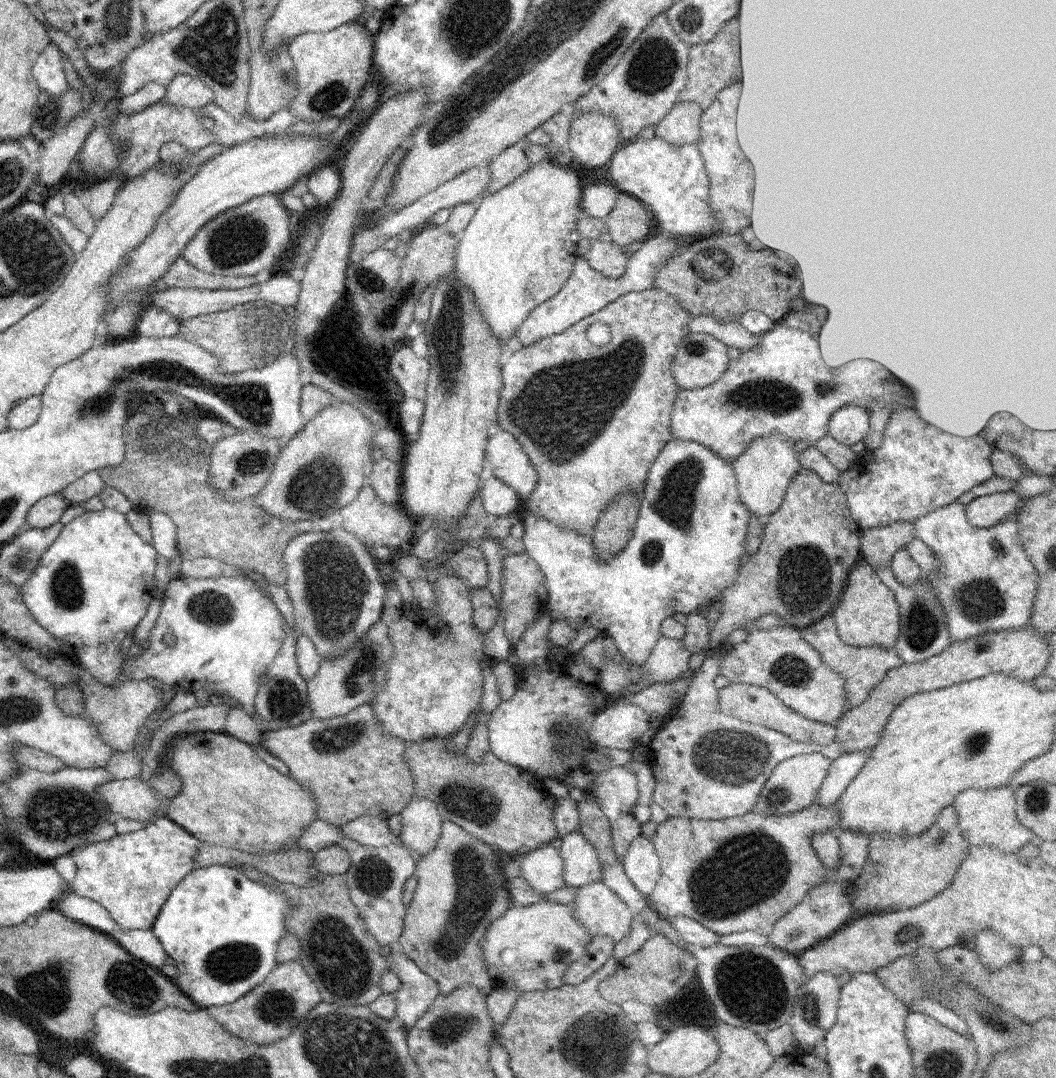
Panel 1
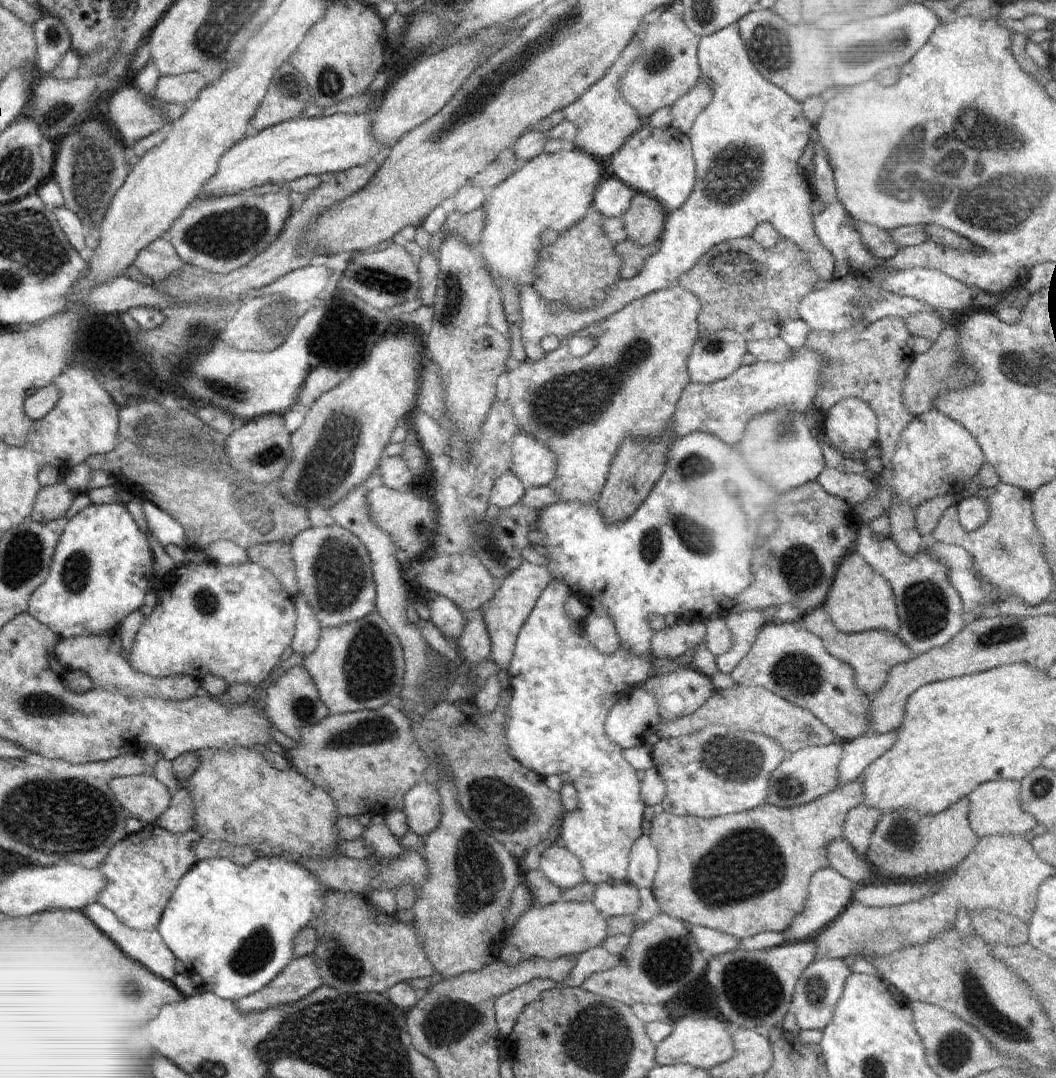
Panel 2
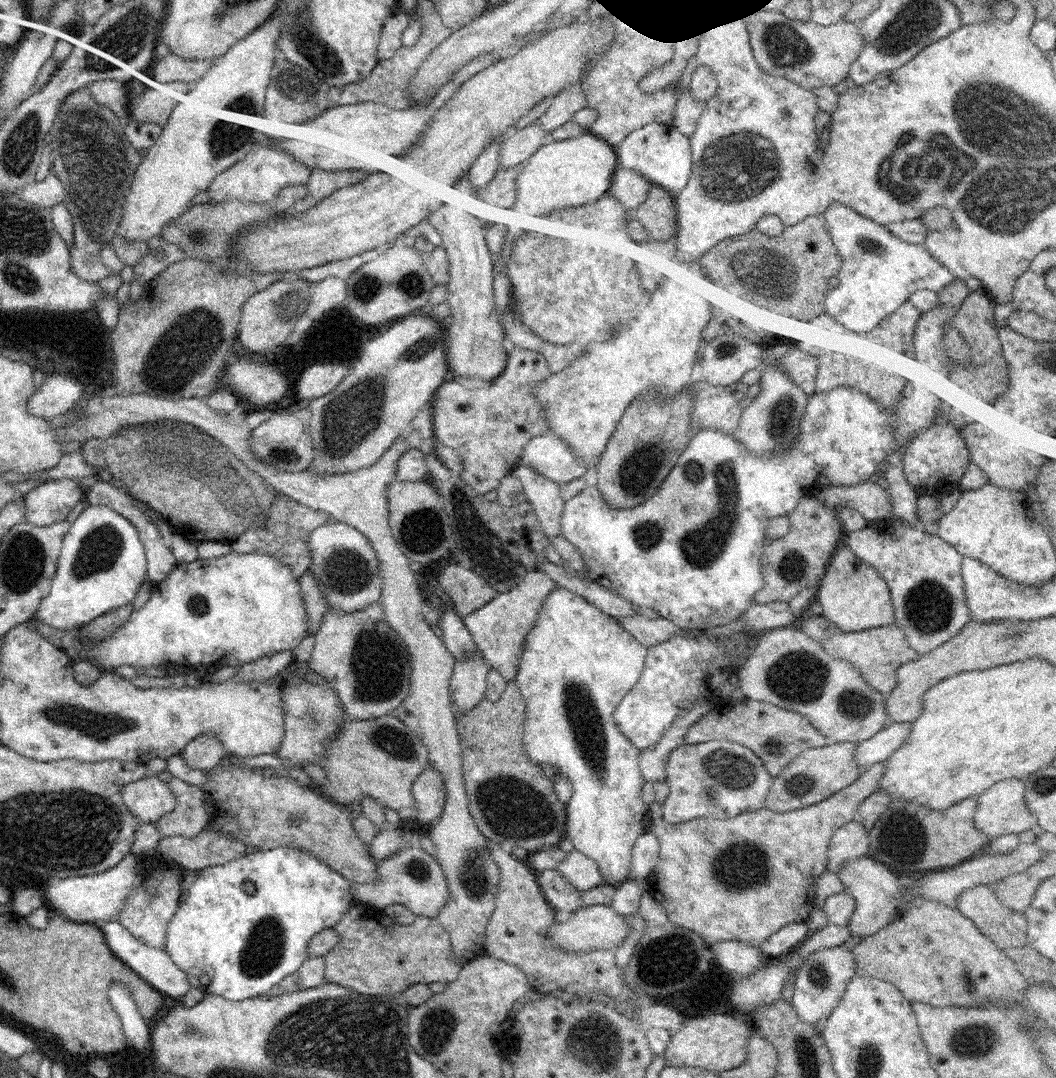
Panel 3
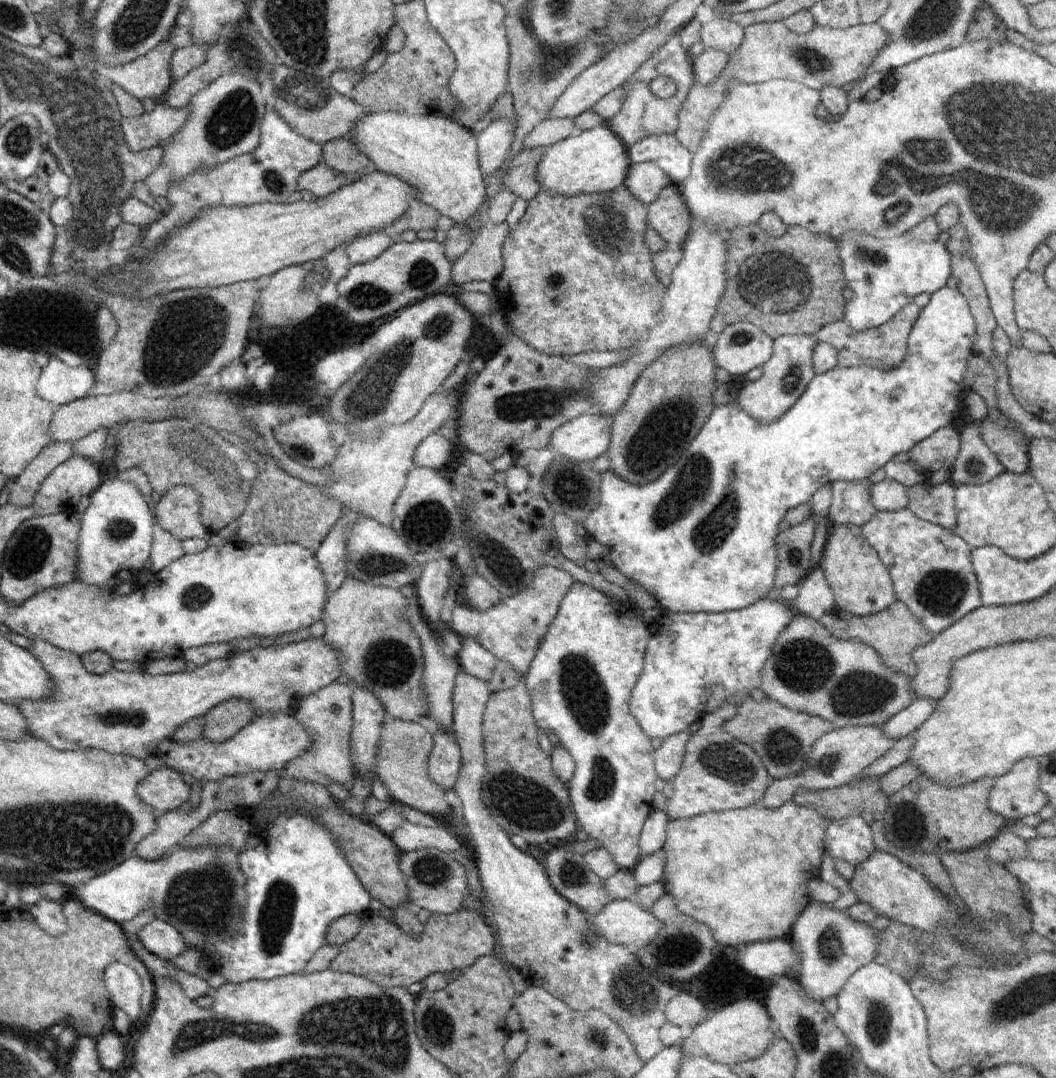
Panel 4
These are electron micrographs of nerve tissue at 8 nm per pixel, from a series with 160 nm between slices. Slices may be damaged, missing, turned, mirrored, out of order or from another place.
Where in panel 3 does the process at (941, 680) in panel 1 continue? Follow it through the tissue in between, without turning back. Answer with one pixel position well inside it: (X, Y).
(981, 646)

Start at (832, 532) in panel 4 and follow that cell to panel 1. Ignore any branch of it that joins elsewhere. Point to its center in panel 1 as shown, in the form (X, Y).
(869, 615)

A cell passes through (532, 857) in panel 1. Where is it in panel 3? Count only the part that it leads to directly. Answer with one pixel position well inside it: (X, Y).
(581, 872)

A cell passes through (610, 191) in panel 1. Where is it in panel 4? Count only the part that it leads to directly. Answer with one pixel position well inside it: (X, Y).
(644, 181)

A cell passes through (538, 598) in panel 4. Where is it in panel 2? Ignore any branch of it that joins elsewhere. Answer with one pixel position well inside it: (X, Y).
(515, 600)

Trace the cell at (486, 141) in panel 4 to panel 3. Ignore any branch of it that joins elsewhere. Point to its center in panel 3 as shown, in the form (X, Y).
(485, 169)

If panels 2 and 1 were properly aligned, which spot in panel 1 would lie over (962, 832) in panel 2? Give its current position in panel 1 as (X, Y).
(962, 832)

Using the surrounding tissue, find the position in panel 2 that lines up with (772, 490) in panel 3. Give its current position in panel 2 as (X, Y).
(775, 482)

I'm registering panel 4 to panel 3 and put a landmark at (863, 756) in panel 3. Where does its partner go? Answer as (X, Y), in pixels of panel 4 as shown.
(866, 749)

